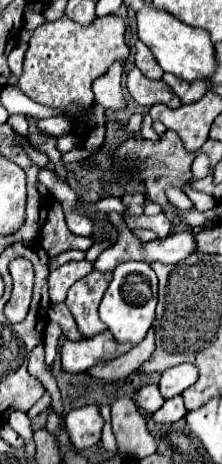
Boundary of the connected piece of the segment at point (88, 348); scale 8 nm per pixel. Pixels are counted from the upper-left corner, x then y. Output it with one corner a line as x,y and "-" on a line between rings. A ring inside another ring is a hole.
106,330
98,336
84,338
80,342
66,340
62,346
62,370
72,374
86,372
96,360
112,360
126,354
132,344
118,344
112,334

